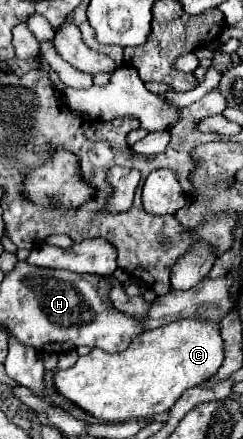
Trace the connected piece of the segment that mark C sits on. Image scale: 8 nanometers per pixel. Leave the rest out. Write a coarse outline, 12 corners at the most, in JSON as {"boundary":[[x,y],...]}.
{"boundary":[[187,318],[93,350],[53,386],[101,422],[151,418],[223,364]]}

